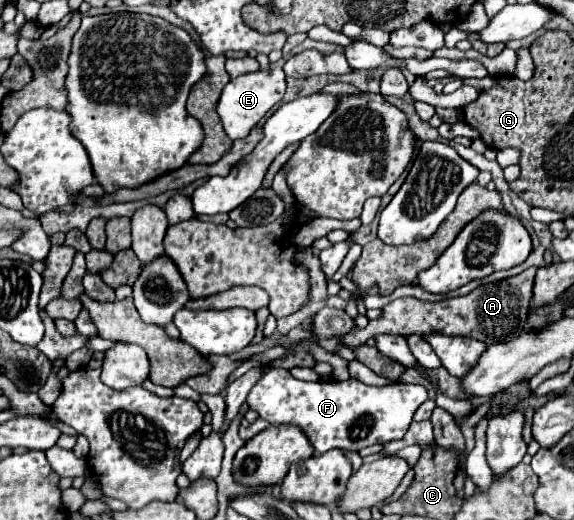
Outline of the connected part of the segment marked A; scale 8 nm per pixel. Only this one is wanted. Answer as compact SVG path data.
M527 268L525 272L505 278L501 282L483 284L475 288L473 292L459 296L459 298L447 298L441 302L423 302L417 298L399 298L389 302L381 312L377 320L369 320L365 328L355 328L347 332L345 336L333 336L333 338L317 338L317 344L323 346L327 352L337 354L339 346L349 346L351 350L365 344L369 338L377 336L379 332L391 332L391 334L427 334L427 332L443 332L449 336L471 336L475 340L481 340L485 344L495 342L509 342L517 338L525 330L525 320L529 316L531 308L531 294L533 294L533 278L537 268Z

